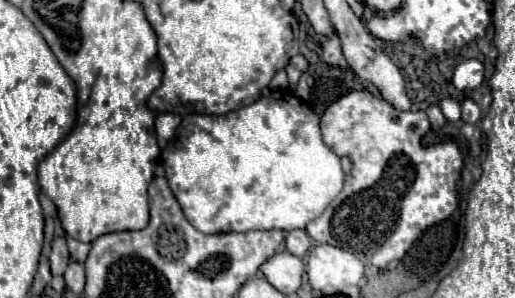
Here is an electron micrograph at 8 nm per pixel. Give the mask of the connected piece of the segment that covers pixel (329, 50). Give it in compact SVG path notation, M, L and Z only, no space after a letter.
M334 34L328 42L322 44L322 60L326 64L338 64L340 58L342 58L342 44L338 34Z

